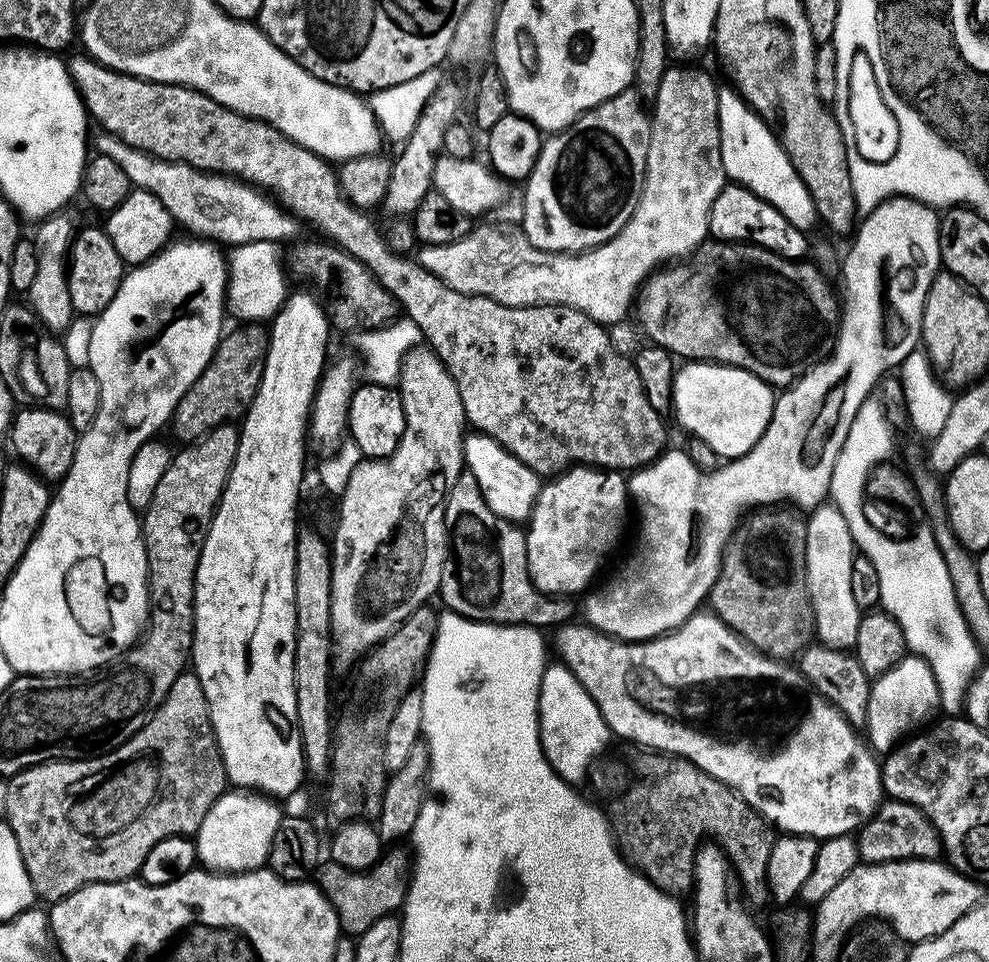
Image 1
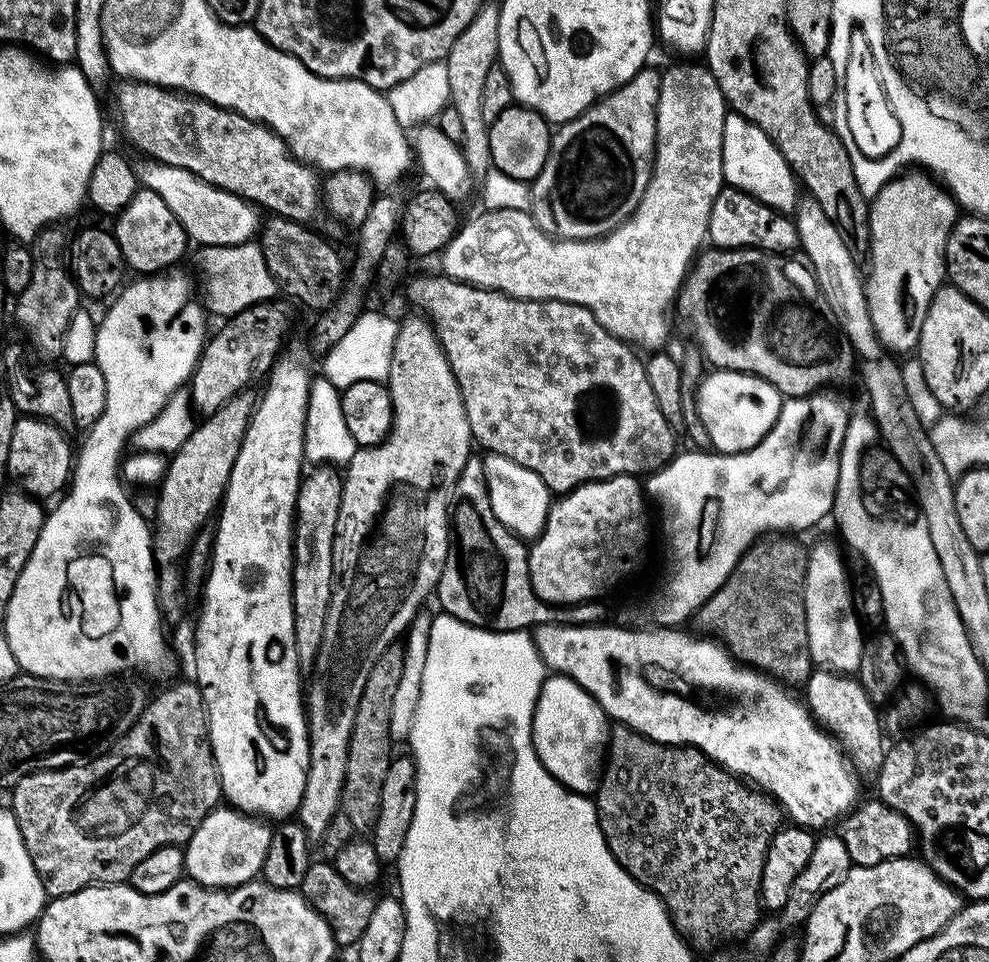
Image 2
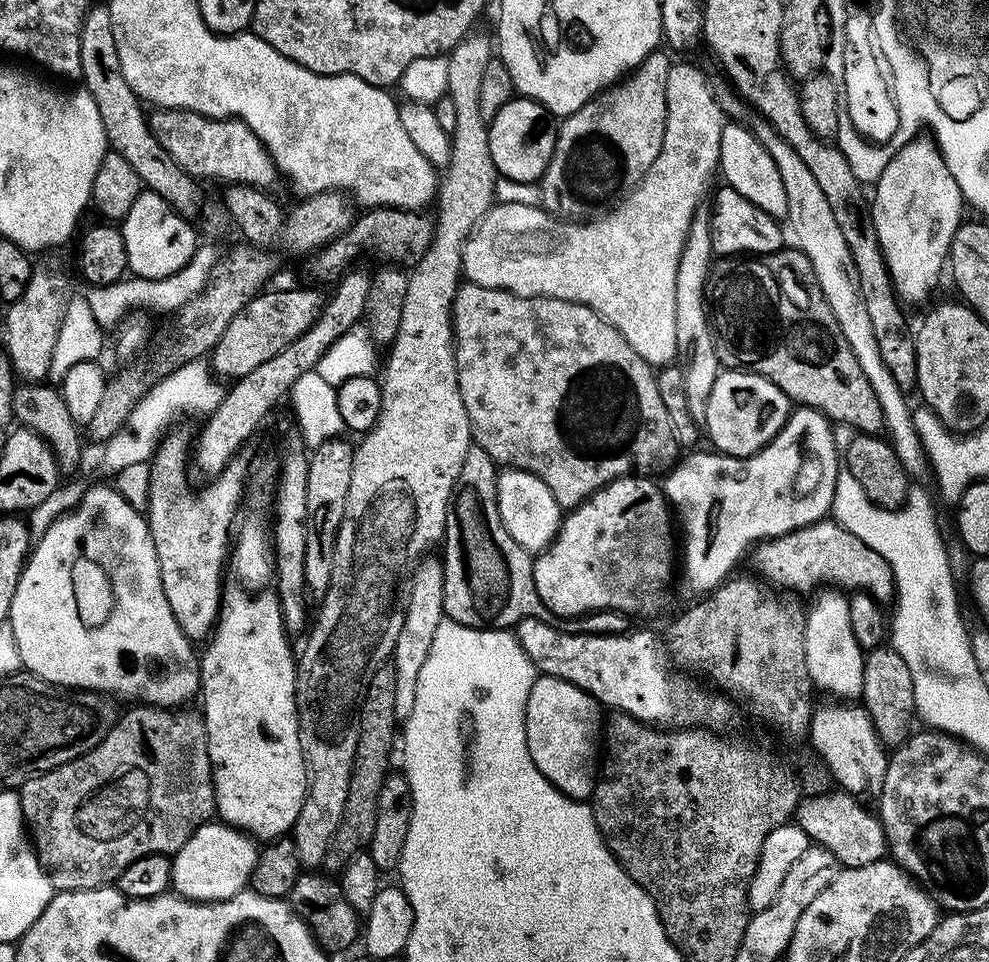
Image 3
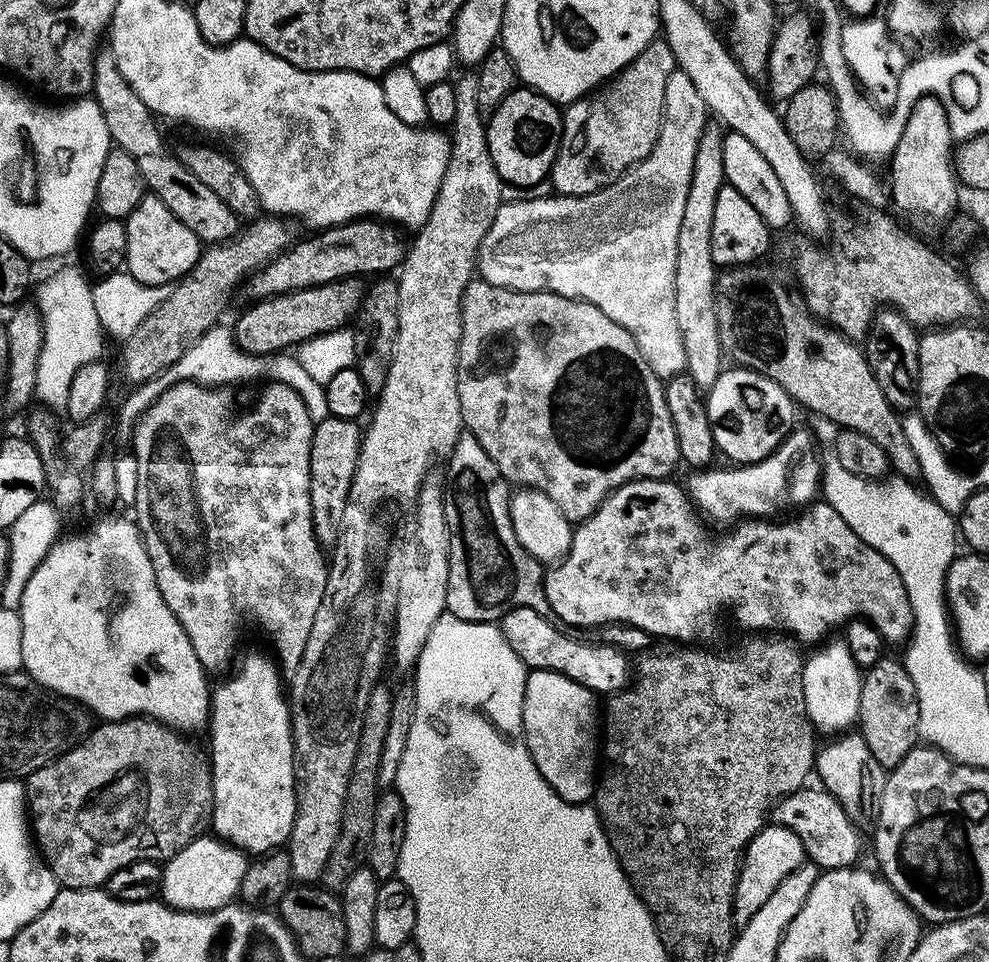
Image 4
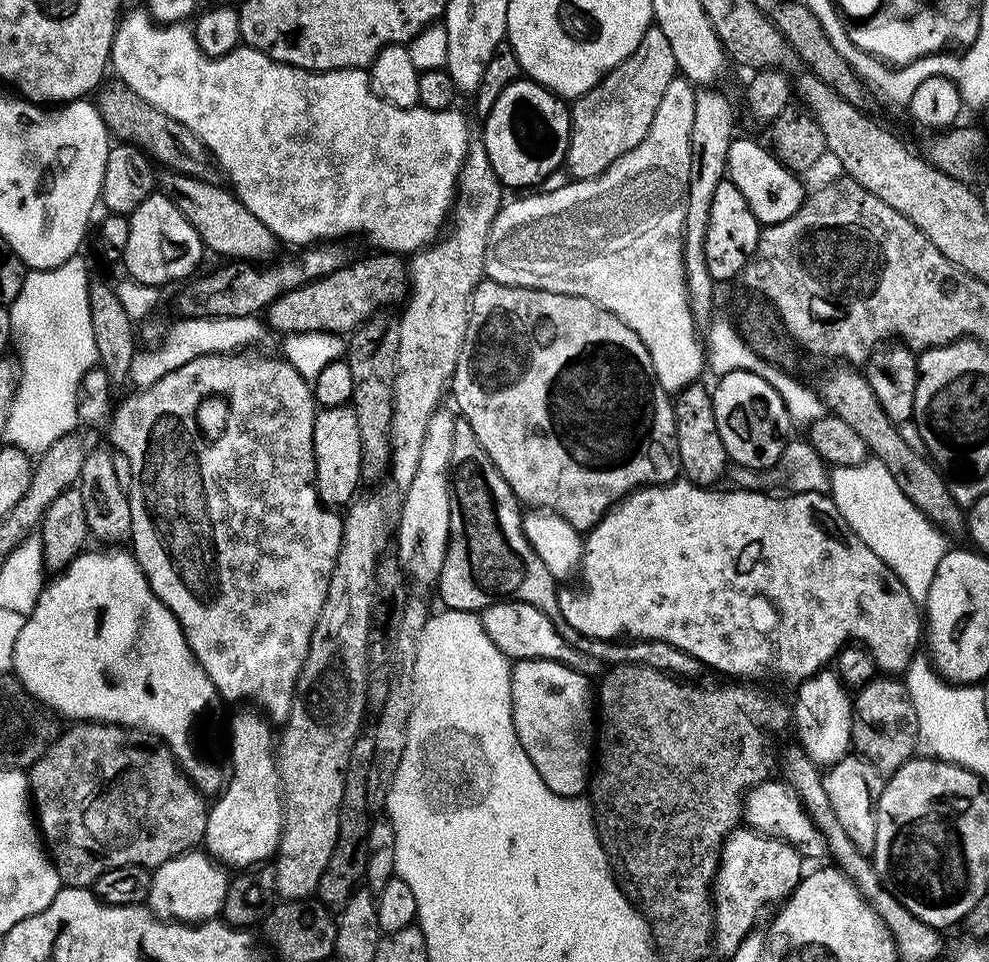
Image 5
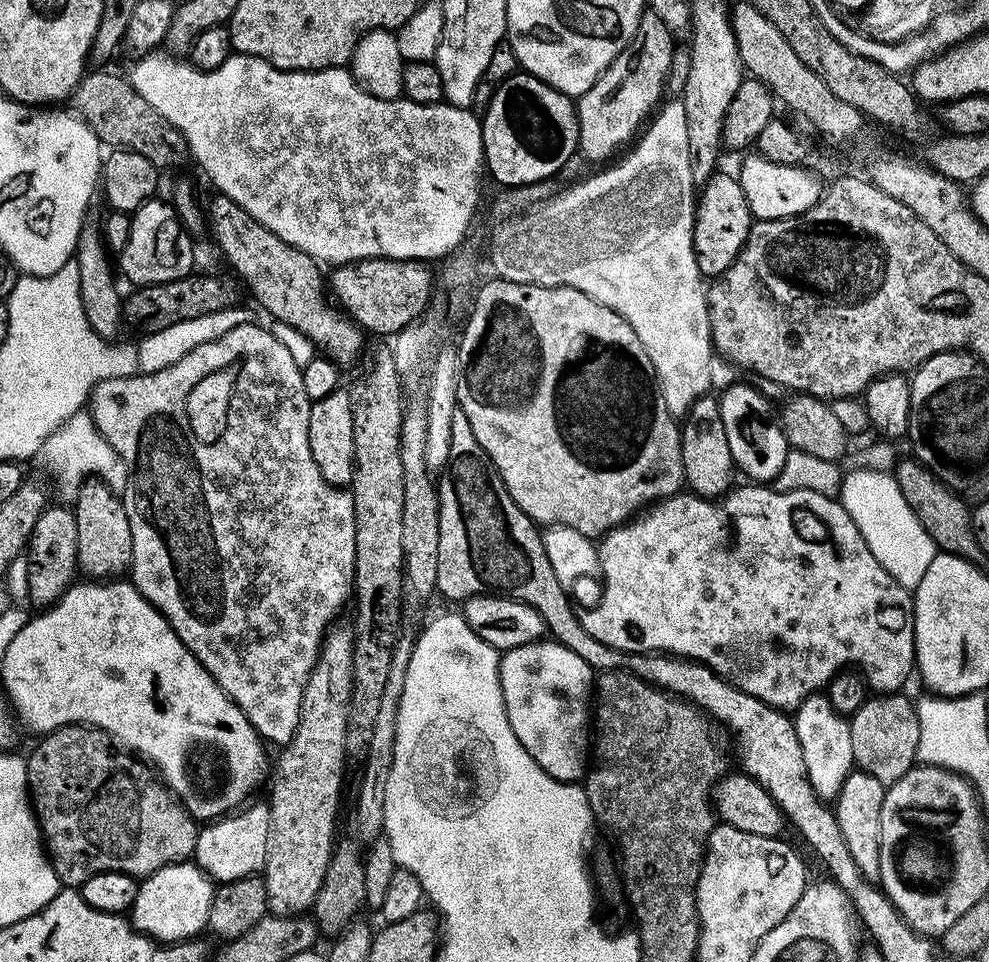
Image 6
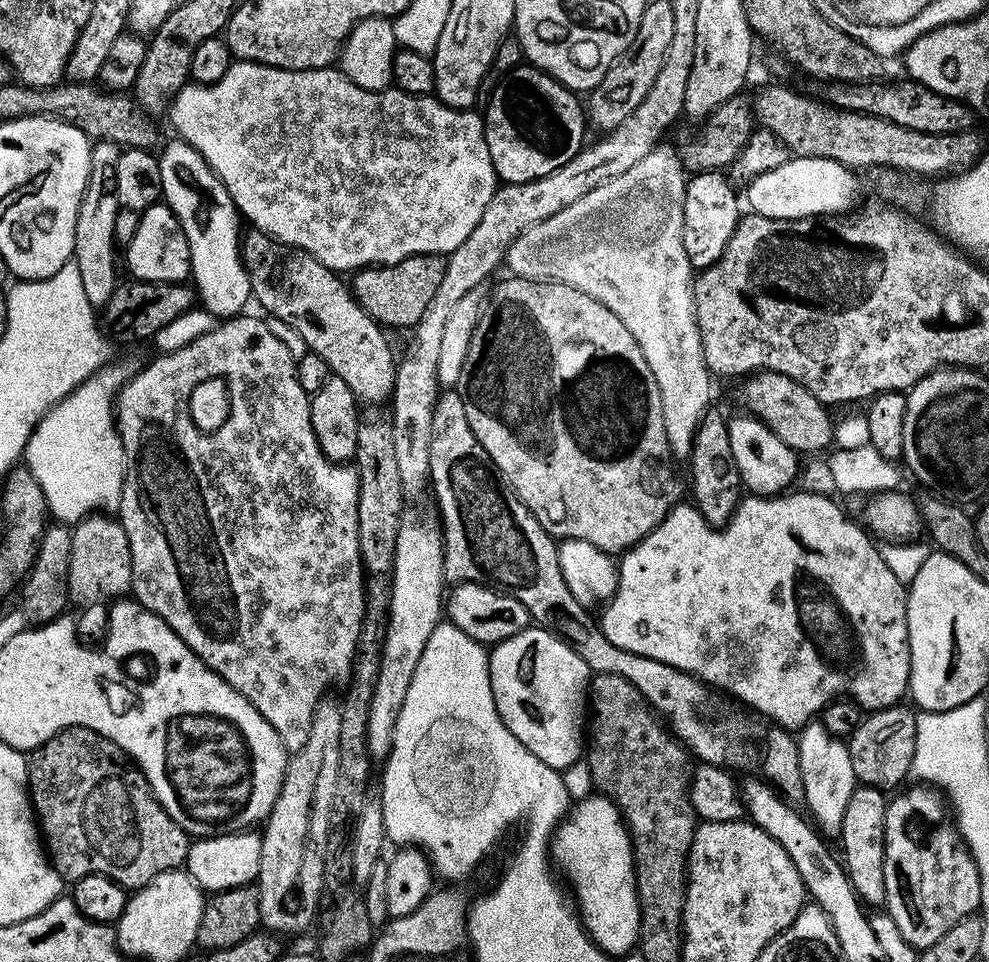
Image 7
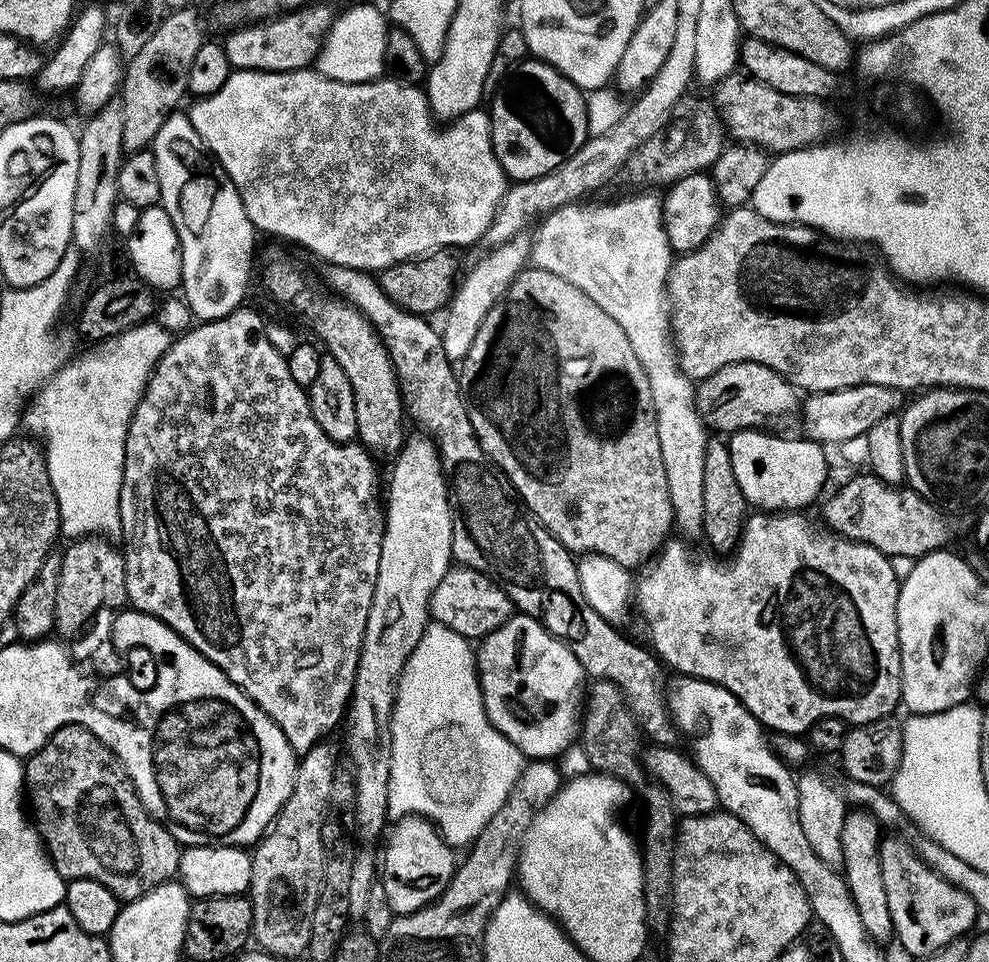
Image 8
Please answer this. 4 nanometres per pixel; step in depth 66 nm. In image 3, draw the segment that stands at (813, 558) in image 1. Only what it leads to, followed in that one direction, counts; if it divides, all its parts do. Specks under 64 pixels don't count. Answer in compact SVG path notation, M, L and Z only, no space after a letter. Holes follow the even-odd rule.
M820 590L815 593L816 601L806 612L804 622L804 646L806 670L809 681L822 691L829 692L829 697L839 698L844 702L857 699L862 690L864 677L864 649L858 646L854 630L850 630L850 610L848 596L840 590Z

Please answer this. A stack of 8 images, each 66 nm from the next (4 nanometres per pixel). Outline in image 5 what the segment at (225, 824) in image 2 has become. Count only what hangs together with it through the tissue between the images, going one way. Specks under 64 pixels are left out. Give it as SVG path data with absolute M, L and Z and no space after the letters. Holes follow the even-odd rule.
M203 851L183 852L178 858L160 865L151 875L152 884L149 886L146 904L160 919L173 922L203 922L223 913L230 876Z

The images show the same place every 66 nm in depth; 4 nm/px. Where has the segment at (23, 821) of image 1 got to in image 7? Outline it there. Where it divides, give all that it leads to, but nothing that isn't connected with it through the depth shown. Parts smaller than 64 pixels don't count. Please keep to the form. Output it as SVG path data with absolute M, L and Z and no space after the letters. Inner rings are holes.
M70 727L61 730L50 736L44 744L31 753L28 765L28 790L30 793L30 803L34 809L35 819L38 821L39 831L42 833L43 843L46 845L46 855L55 868L57 877L68 882L75 882L86 875L104 875L113 882L118 883L125 890L135 890L145 888L154 878L158 878L160 872L171 872L179 869L187 861L188 846L190 837L187 832L166 814L166 810L157 800L152 792L152 787L148 785L148 780L139 767L134 766L133 761L126 755L123 747L115 744L111 736L103 736L89 728Z

